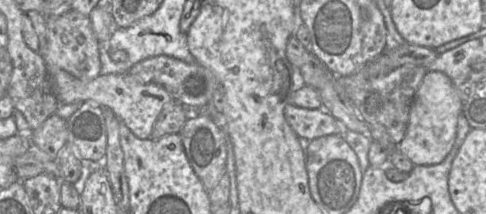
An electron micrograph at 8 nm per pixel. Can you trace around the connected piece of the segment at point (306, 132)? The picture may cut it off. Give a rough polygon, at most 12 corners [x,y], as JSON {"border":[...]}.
{"border":[[289,103],[284,116],[303,142],[340,135],[343,123],[324,107]]}

